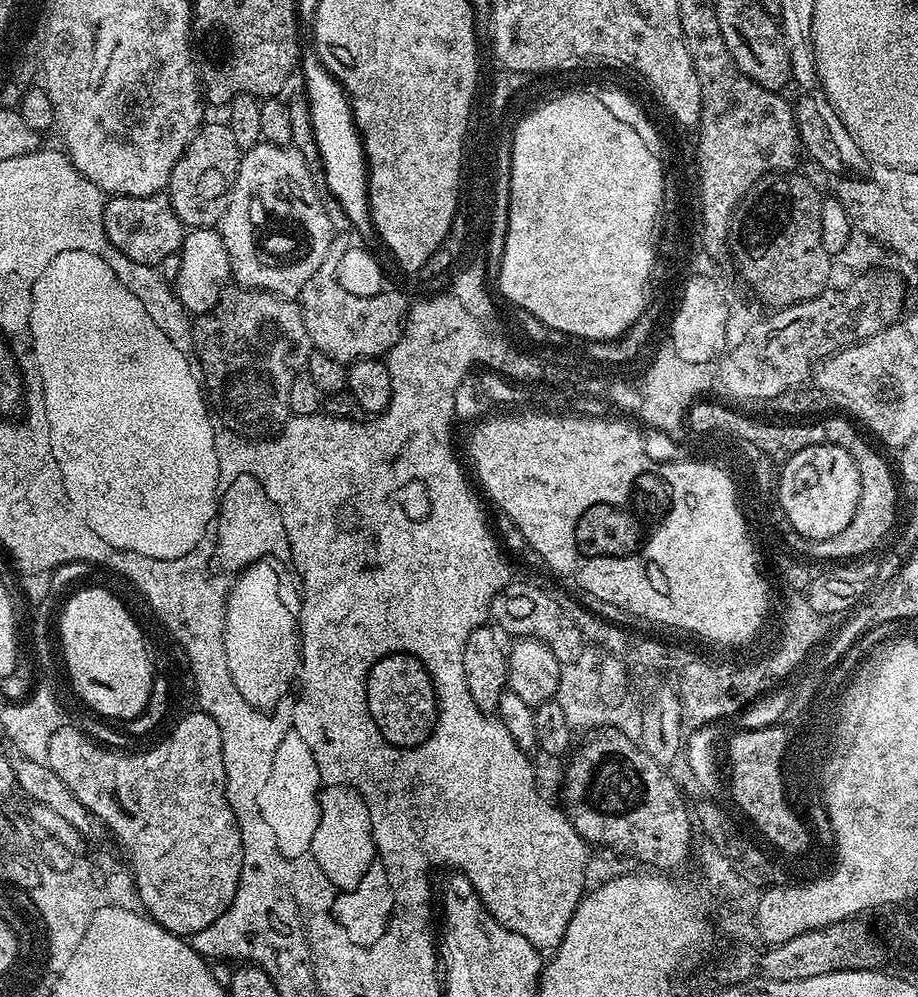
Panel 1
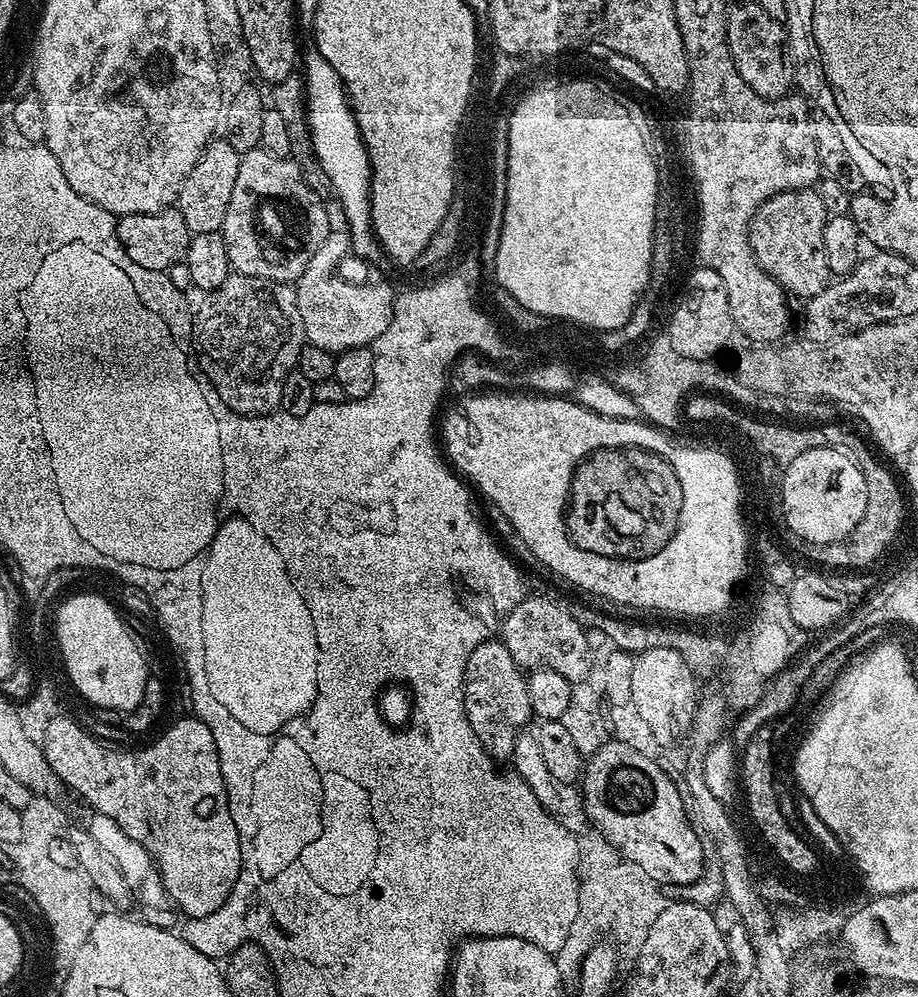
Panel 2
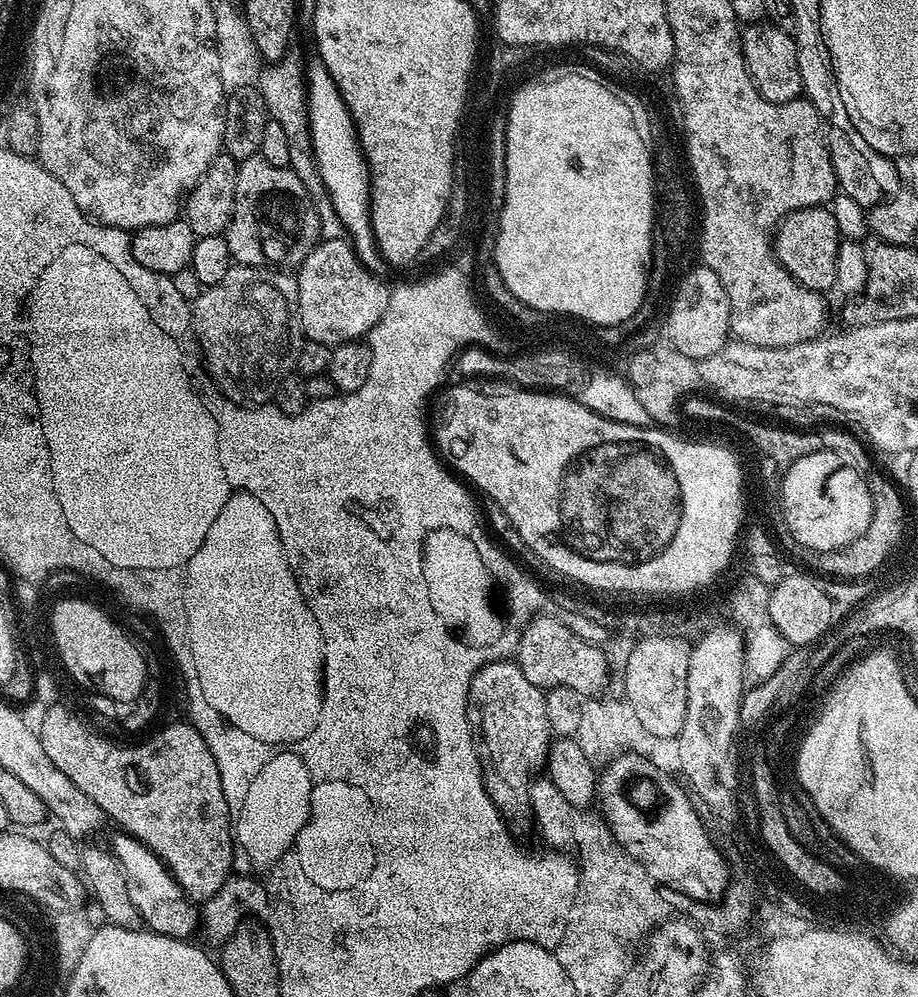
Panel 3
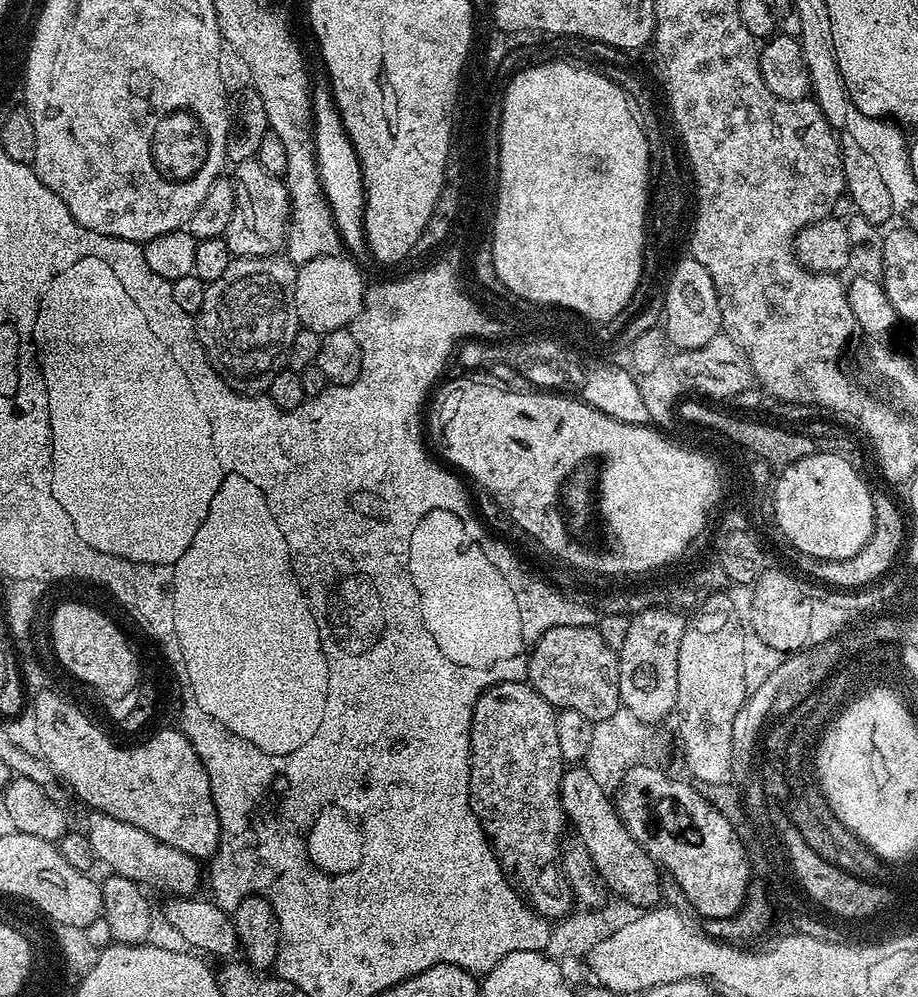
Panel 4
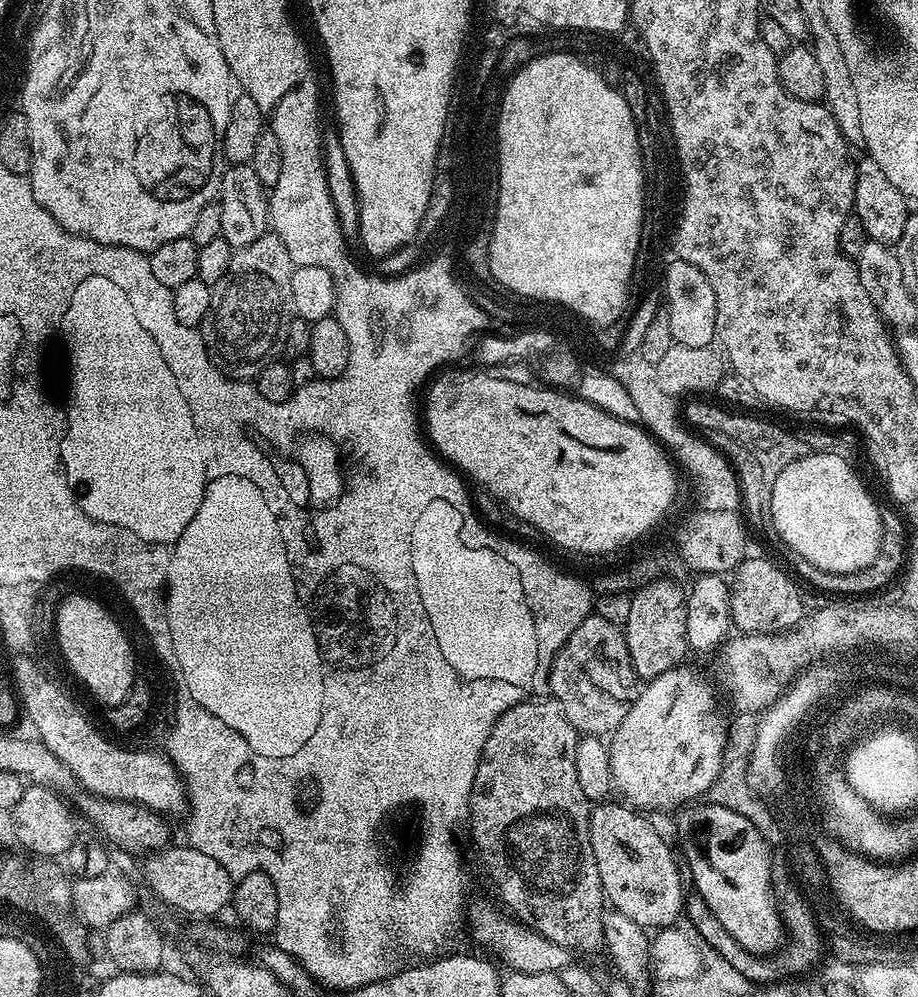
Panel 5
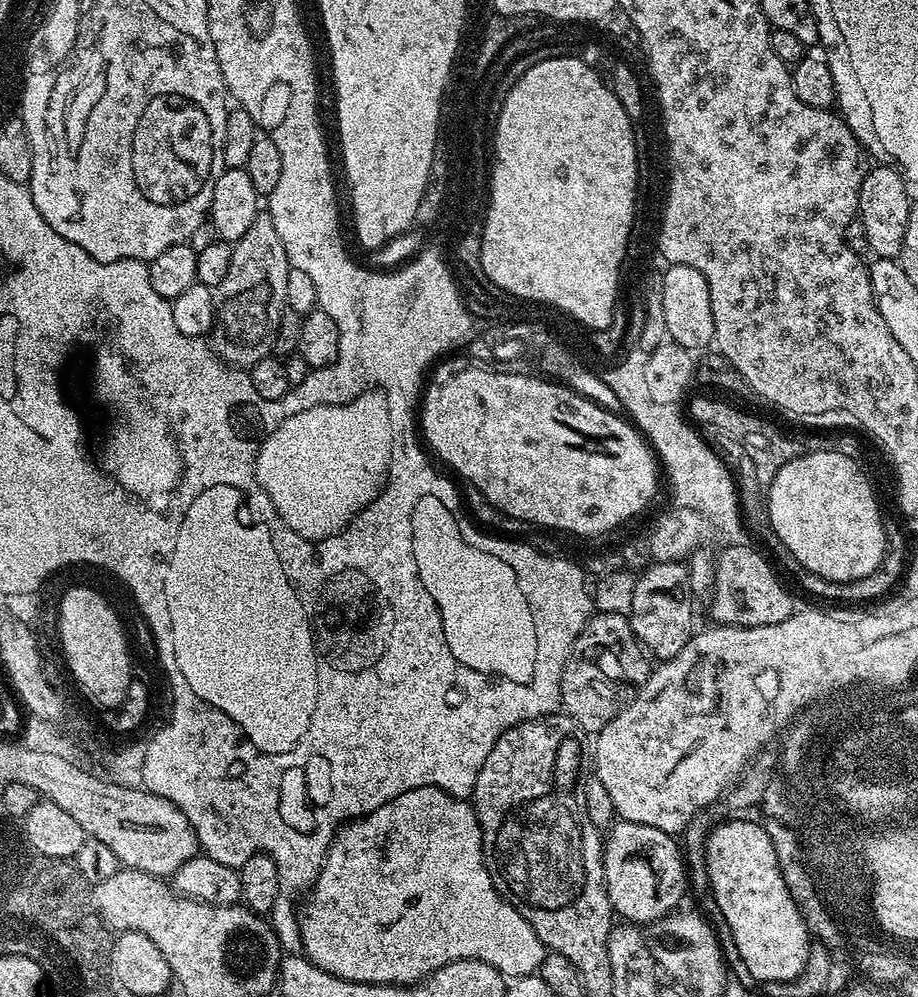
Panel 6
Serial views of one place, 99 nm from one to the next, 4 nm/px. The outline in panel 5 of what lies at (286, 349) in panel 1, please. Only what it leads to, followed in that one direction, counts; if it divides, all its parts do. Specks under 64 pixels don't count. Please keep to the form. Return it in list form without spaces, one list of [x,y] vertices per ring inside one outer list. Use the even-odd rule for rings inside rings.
[[[269,230],[263,236],[250,242],[245,248],[237,248],[232,253],[230,270],[222,274],[217,284],[211,285],[210,310],[198,331],[204,337],[204,348],[214,362],[214,366],[233,380],[255,381],[264,367],[273,363],[281,355],[281,348],[287,334],[288,323],[294,317],[290,298],[290,274],[293,270],[290,250],[282,246],[282,238]]]

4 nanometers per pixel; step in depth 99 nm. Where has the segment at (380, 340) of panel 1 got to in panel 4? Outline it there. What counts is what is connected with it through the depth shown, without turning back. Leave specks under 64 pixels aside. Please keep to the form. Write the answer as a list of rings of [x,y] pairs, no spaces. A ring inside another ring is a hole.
[[[344,254],[319,256],[299,265],[294,286],[294,306],[301,325],[321,334],[348,328],[364,309],[364,289],[360,286],[361,265]]]

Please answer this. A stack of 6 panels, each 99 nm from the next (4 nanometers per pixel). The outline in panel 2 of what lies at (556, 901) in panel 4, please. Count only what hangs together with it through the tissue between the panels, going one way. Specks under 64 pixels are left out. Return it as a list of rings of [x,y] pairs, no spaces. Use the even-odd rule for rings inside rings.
[[[493,638],[478,646],[478,650],[468,660],[464,675],[464,709],[474,734],[478,734],[478,742],[482,742],[484,749],[497,761],[507,761],[515,750],[516,737],[529,727],[528,719],[533,719],[534,713],[525,673],[518,666],[518,662],[510,658],[510,650],[506,650],[506,646],[499,639]]]

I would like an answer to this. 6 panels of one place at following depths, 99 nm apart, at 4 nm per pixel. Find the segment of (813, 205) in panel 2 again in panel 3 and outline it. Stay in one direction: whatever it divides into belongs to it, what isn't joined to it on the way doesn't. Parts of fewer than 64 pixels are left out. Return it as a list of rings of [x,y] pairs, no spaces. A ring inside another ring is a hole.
[[[828,206],[803,208],[797,212],[791,212],[774,229],[774,251],[778,262],[802,286],[821,294],[827,293],[827,288],[830,290],[836,288],[836,263],[841,241],[838,222],[834,222],[834,214],[831,207]]]

